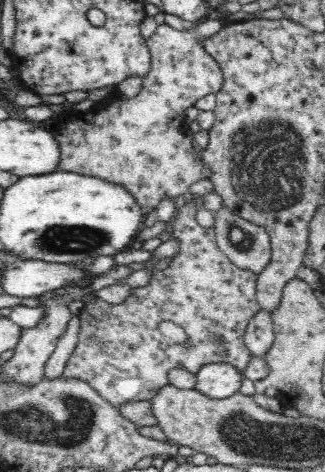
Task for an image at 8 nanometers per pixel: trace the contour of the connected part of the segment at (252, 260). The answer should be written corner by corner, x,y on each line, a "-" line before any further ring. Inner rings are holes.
226,206
215,214
217,245
232,264
259,275
271,261
271,240
266,229
232,213

